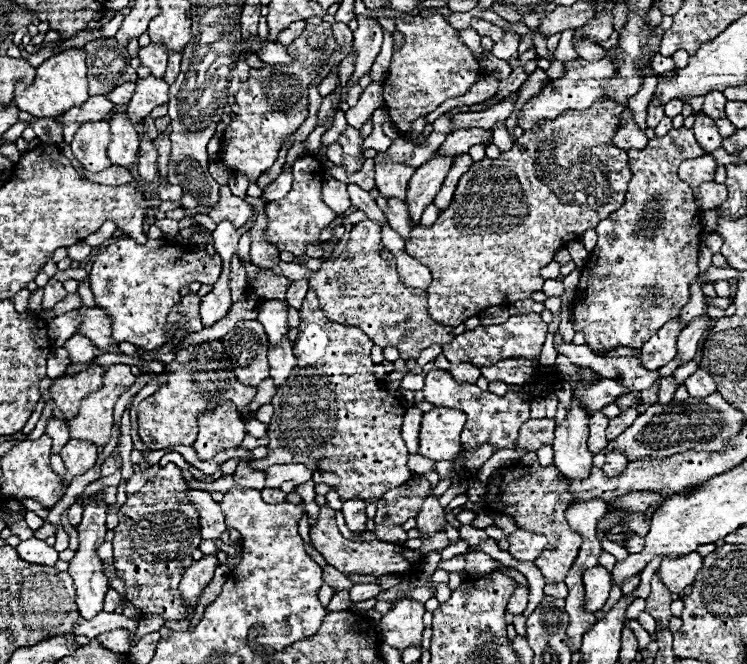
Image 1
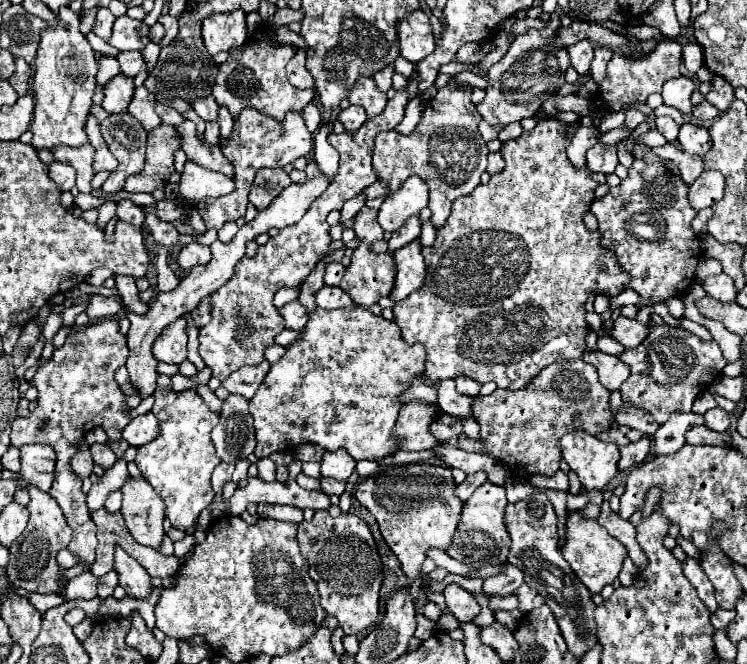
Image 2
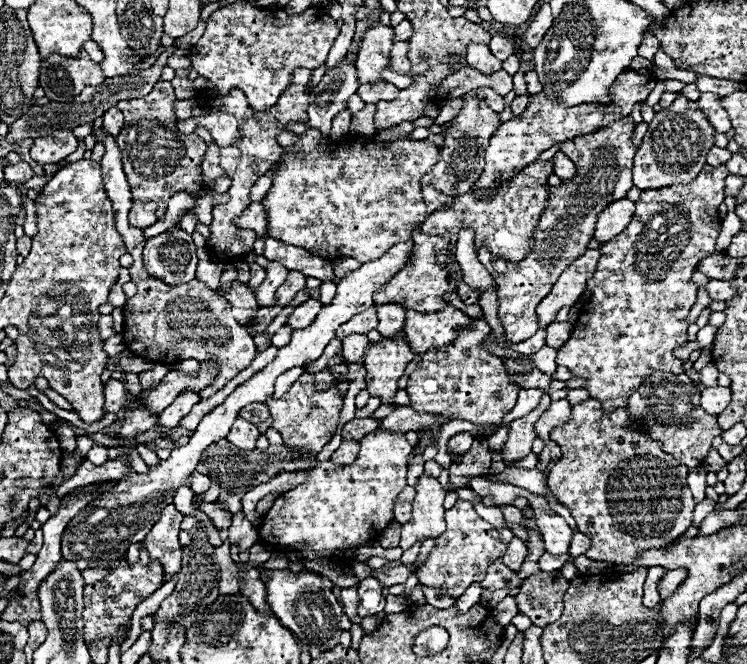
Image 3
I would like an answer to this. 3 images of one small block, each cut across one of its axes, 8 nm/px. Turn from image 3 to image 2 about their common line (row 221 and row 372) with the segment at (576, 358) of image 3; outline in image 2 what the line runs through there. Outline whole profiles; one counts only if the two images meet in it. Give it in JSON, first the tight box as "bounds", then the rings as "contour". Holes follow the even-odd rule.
{"bounds":[620,322,728,424],"contour":[[[650,322],[648,340],[624,350],[620,358],[630,366],[630,378],[620,388],[622,400],[646,408],[658,424],[664,424],[672,412],[690,412],[696,396],[704,392],[728,364],[716,342],[702,342],[692,332],[654,322]]]}

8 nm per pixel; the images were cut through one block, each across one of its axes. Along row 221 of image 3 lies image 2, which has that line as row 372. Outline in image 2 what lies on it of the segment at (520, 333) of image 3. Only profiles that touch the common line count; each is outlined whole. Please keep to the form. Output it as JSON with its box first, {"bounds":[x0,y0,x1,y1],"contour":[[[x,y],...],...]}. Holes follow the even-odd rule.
{"bounds":[460,360,614,478],"contour":[[[558,360],[544,368],[522,390],[494,390],[490,396],[476,396],[472,416],[480,424],[484,444],[460,436],[460,448],[468,452],[488,452],[520,478],[534,474],[552,476],[560,468],[560,438],[570,430],[586,430],[594,436],[614,422],[610,410],[610,390],[606,390],[592,364],[584,360]]]}

